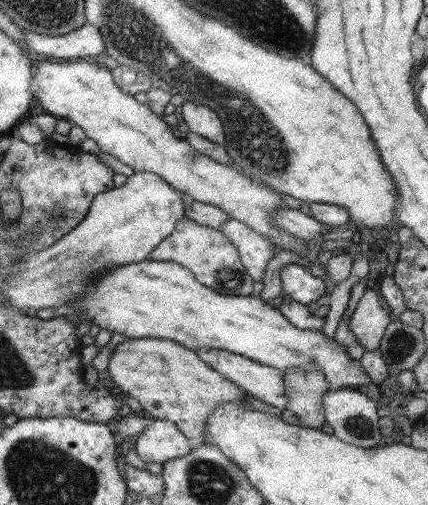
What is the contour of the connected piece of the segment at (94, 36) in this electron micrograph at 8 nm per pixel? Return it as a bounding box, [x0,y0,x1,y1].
[23,24,104,60]

